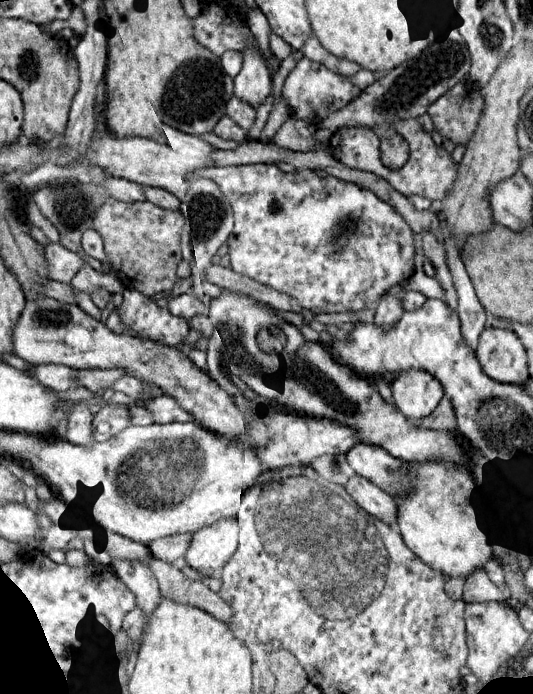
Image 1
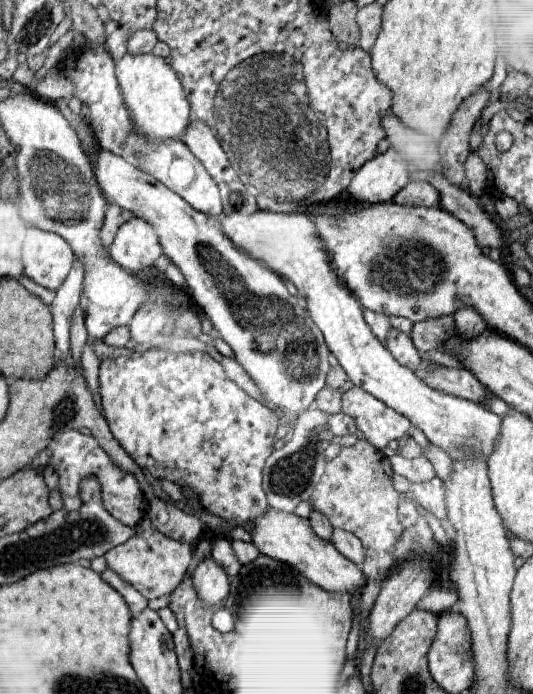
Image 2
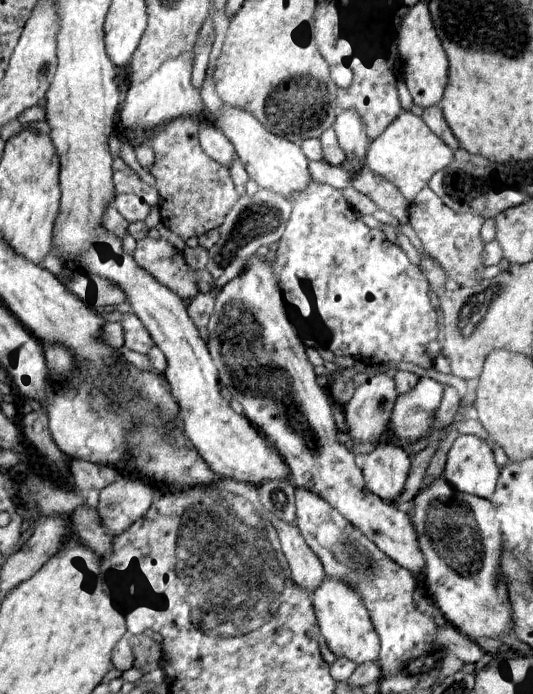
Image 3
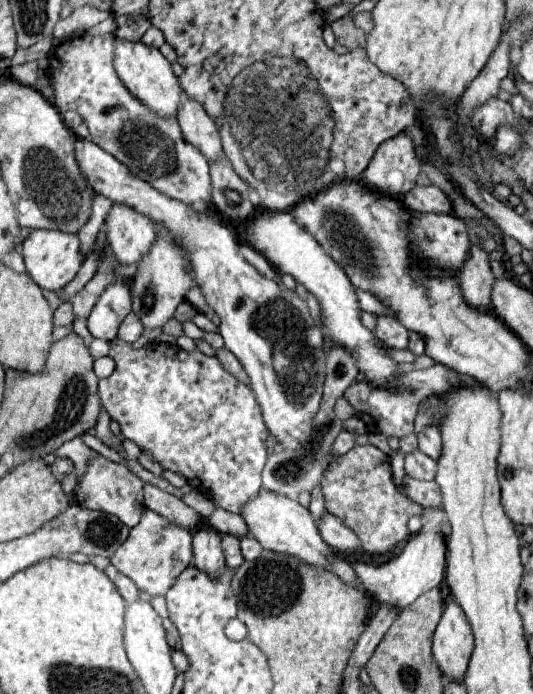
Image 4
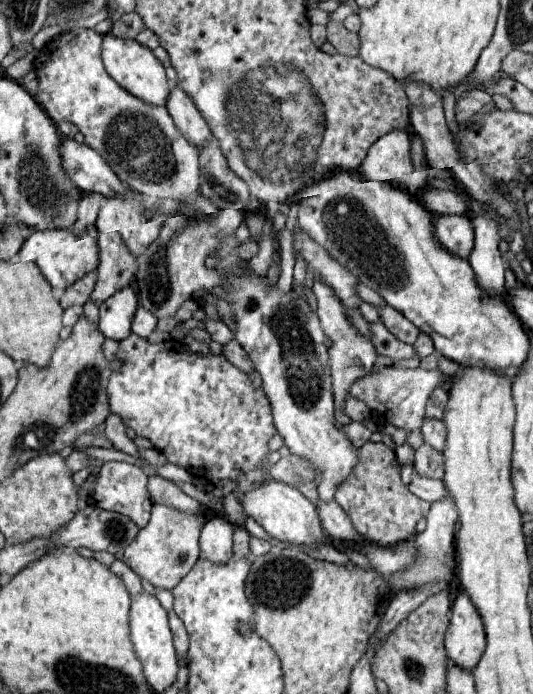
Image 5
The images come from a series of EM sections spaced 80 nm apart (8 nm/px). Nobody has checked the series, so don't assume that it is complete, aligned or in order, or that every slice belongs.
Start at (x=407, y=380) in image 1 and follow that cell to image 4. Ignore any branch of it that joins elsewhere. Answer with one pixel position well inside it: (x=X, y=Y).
(x=131, y=235)

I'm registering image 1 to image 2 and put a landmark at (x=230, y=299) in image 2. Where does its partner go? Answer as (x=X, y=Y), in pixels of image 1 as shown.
(x=313, y=371)

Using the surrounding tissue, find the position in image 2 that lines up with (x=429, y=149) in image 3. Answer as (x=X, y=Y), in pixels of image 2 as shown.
(x=132, y=565)

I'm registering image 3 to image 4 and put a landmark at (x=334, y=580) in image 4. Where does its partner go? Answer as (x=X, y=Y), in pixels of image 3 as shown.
(x=231, y=107)

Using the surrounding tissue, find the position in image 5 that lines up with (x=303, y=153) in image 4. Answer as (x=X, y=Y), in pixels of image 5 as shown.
(x=295, y=155)

